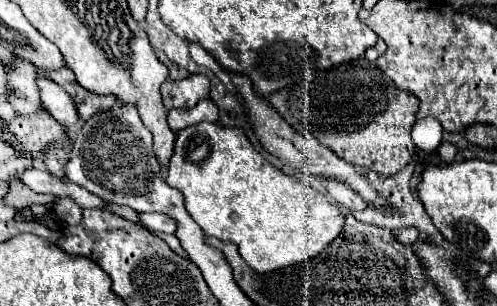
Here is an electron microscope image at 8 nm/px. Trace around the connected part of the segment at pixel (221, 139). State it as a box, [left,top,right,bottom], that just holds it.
[167,121,345,273]

